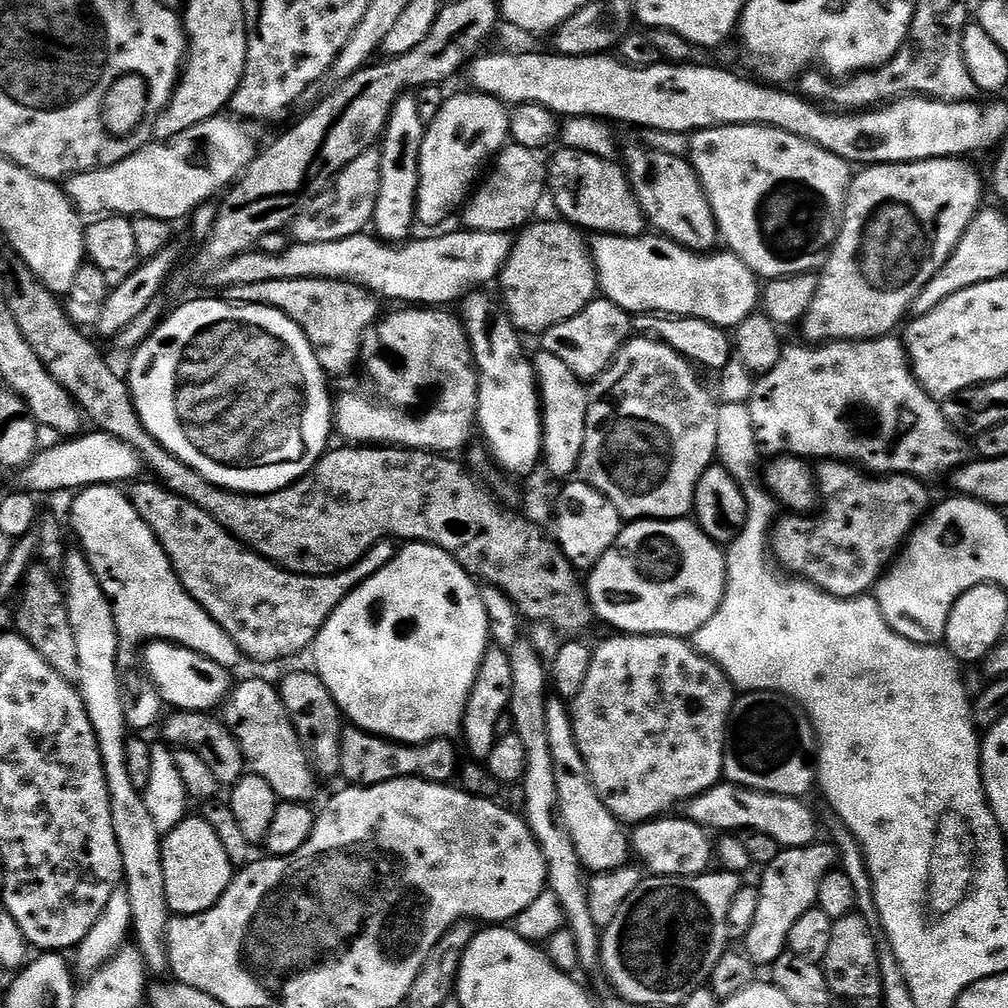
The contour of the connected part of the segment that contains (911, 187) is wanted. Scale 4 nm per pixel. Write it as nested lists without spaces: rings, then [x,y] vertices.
[[[949,158],[947,160],[919,160],[909,164],[874,164],[853,175],[852,184],[848,187],[848,199],[844,206],[844,219],[840,221],[840,233],[836,235],[836,243],[828,252],[828,261],[819,273],[820,285],[814,294],[814,302],[810,302],[810,310],[804,315],[802,321],[804,336],[808,339],[805,341],[819,346],[837,340],[876,340],[880,336],[892,336],[895,328],[899,329],[905,323],[906,317],[912,312],[912,304],[918,298],[918,294],[922,294],[922,290],[931,282],[934,274],[938,274],[938,270],[946,266],[946,262],[952,256],[952,251],[956,249],[964,232],[970,226],[970,222],[985,203],[983,202],[984,188],[986,192],[985,181],[984,184],[980,181],[979,174],[968,163],[969,161],[964,158]]]

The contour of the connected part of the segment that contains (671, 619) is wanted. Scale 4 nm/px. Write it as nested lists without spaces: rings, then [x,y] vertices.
[[[688,518],[679,520],[638,520],[621,527],[618,538],[586,576],[588,600],[593,613],[620,634],[637,636],[682,636],[690,638],[722,606],[728,577],[728,557],[725,549],[716,544]]]

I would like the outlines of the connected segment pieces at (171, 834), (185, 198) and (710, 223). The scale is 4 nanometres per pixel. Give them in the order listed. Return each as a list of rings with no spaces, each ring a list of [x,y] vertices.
[[[189,815],[181,824],[170,829],[163,837],[160,849],[162,850],[162,874],[166,877],[166,902],[169,913],[177,916],[193,916],[210,910],[232,885],[234,869],[232,860],[226,854],[226,846],[222,846],[218,834],[214,834],[214,826],[210,826],[199,815]]]
[[[227,115],[215,116],[213,120],[202,122],[173,140],[153,142],[142,150],[130,154],[130,158],[122,158],[122,162],[114,162],[114,166],[95,168],[89,172],[79,172],[63,181],[64,193],[70,198],[76,211],[88,218],[102,216],[149,216],[179,222],[196,211],[202,204],[213,199],[215,192],[223,193],[225,189],[236,183],[258,155],[256,140],[247,123],[239,118],[227,120]]]
[[[647,146],[632,148],[628,152],[626,175],[636,192],[647,223],[651,227],[653,224],[656,227],[653,229],[659,235],[667,236],[675,244],[697,254],[711,253],[717,247],[716,215],[700,186],[698,174],[685,157],[652,151]]]

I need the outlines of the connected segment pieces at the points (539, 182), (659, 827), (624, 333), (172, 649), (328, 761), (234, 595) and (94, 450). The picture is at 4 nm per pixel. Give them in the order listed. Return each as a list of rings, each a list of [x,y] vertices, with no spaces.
[[[514,143],[504,147],[499,156],[495,157],[496,169],[489,174],[488,181],[486,176],[483,183],[471,193],[470,199],[463,205],[463,227],[468,230],[510,233],[523,229],[535,217],[532,215],[535,214],[540,199],[543,196],[545,199],[546,196],[546,164],[545,161],[540,161],[540,158],[529,148]]]
[[[668,814],[635,825],[630,832],[630,843],[635,859],[640,859],[641,865],[646,864],[653,876],[700,876],[714,864],[714,840],[708,836],[711,835],[705,828],[693,820],[680,814]]]
[[[597,298],[582,310],[582,314],[574,314],[574,318],[558,322],[558,326],[550,326],[550,330],[542,334],[542,348],[554,354],[554,358],[562,358],[581,382],[592,382],[612,365],[612,359],[628,343],[633,332],[634,324],[629,313],[614,302]]]
[[[154,640],[143,652],[143,671],[152,679],[154,686],[160,691],[161,701],[167,707],[169,704],[169,709],[181,712],[212,712],[223,705],[234,687],[233,673],[229,669],[194,650],[181,648],[179,644],[171,644],[168,640]]]
[[[315,671],[292,672],[284,681],[279,681],[280,697],[288,711],[288,717],[296,727],[296,733],[308,750],[308,755],[319,775],[336,776],[340,771],[340,733],[342,731],[342,713],[334,702],[330,690]]]
[[[136,482],[131,485],[130,499],[138,510],[140,517],[150,526],[150,530],[158,538],[158,542],[164,547],[164,553],[168,555],[168,561],[176,571],[176,577],[182,582],[182,586],[200,603],[230,634],[230,638],[240,648],[245,657],[257,660],[260,664],[272,664],[275,660],[288,660],[299,652],[307,653],[316,636],[322,630],[322,626],[334,614],[334,610],[346,599],[347,596],[362,582],[369,580],[378,570],[386,567],[395,558],[398,551],[397,545],[392,540],[380,540],[365,554],[354,566],[346,570],[336,572],[332,576],[299,576],[296,572],[287,572],[276,564],[263,558],[250,548],[245,548],[241,540],[235,540],[233,536],[206,510],[198,510],[186,498],[169,492],[163,484],[151,482]]]
[[[99,430],[91,431],[60,442],[64,444],[37,451],[33,460],[19,469],[19,487],[33,494],[68,491],[71,493],[73,490],[99,484],[124,486],[124,483],[127,485],[129,482],[139,481],[140,472],[145,471],[145,466],[134,446],[126,446],[126,442],[122,442],[122,438],[114,438],[114,434],[106,434]]]

